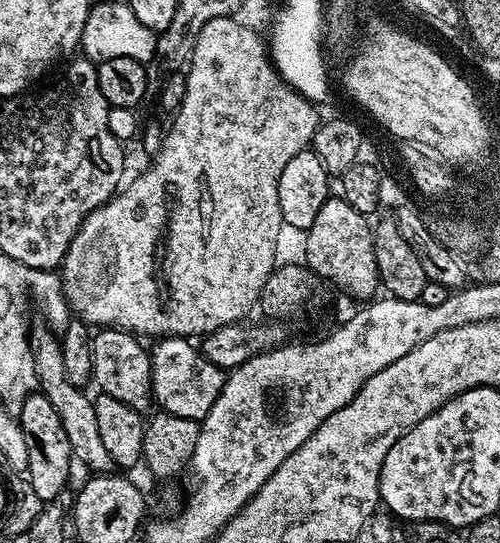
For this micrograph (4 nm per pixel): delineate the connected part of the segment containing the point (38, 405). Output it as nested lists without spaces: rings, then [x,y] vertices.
[[[41,392],[30,394],[28,400],[24,400],[24,408],[16,417],[28,444],[28,468],[24,474],[30,480],[33,491],[42,503],[61,497],[64,492],[62,489],[70,478],[72,451],[68,444],[68,435],[64,433],[64,424],[60,424],[60,416],[56,416],[52,400],[48,400]]]

